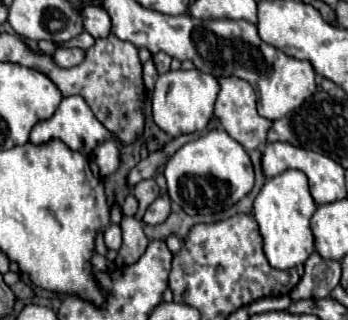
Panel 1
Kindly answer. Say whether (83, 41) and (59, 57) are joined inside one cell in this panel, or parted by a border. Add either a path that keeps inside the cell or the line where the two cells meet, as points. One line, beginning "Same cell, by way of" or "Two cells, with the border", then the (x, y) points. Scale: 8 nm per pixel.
Two cells, with the border (57, 48), (78, 48), (86, 51)

